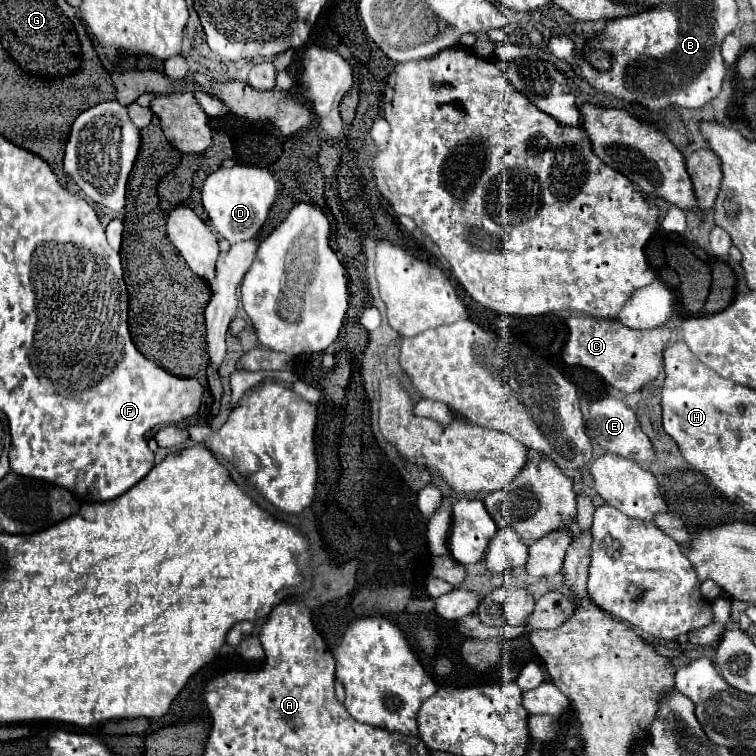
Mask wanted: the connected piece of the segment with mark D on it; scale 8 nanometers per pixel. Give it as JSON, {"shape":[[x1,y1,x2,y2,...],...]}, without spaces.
{"shape":[[232,166,218,168,202,184,202,204,210,216,214,230,228,242,242,242,256,236,266,222,268,210,276,200,276,180,266,168]]}

